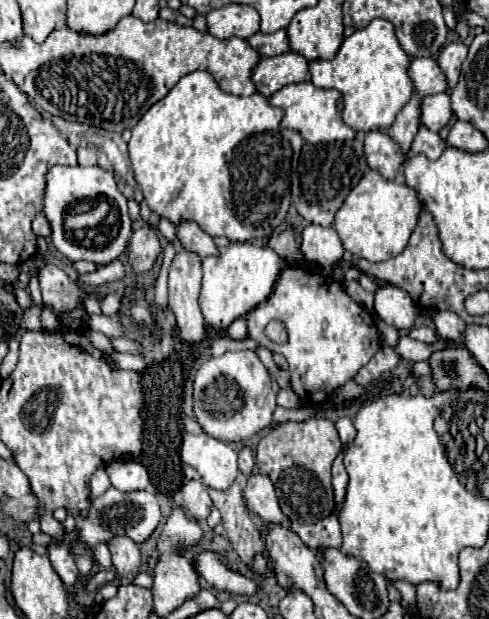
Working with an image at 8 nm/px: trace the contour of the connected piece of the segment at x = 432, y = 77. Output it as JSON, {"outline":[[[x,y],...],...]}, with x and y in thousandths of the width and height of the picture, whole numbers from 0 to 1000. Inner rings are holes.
{"outline":[[[843,95],[838,102],[838,124],[847,131],[847,141],[859,153],[883,153],[916,147],[916,131],[892,95]]]}

